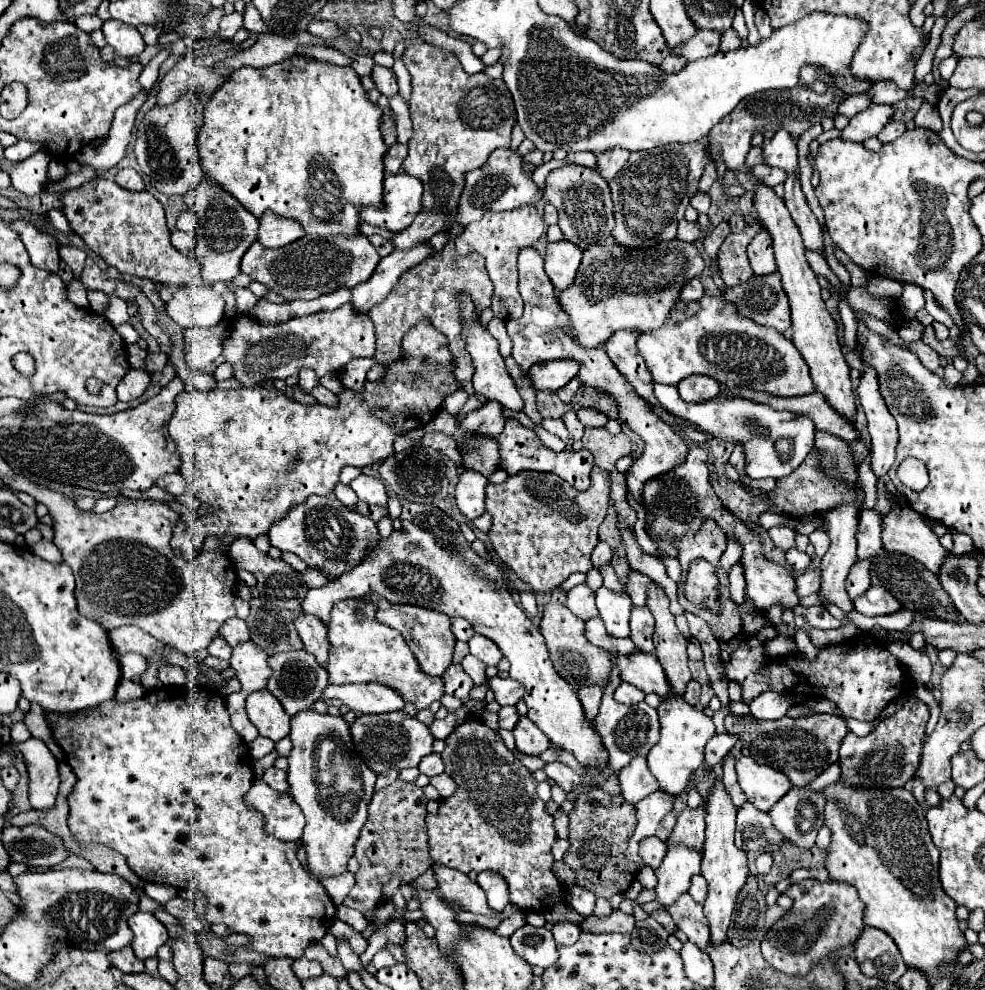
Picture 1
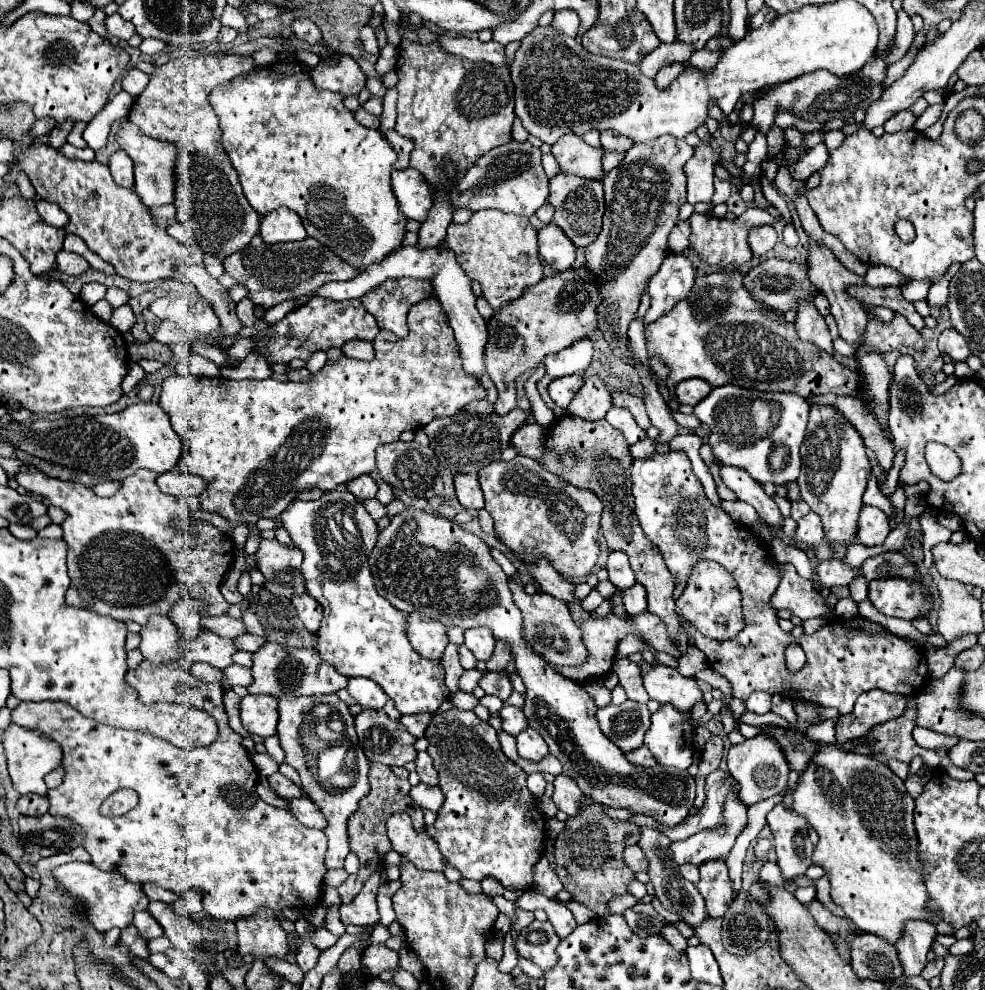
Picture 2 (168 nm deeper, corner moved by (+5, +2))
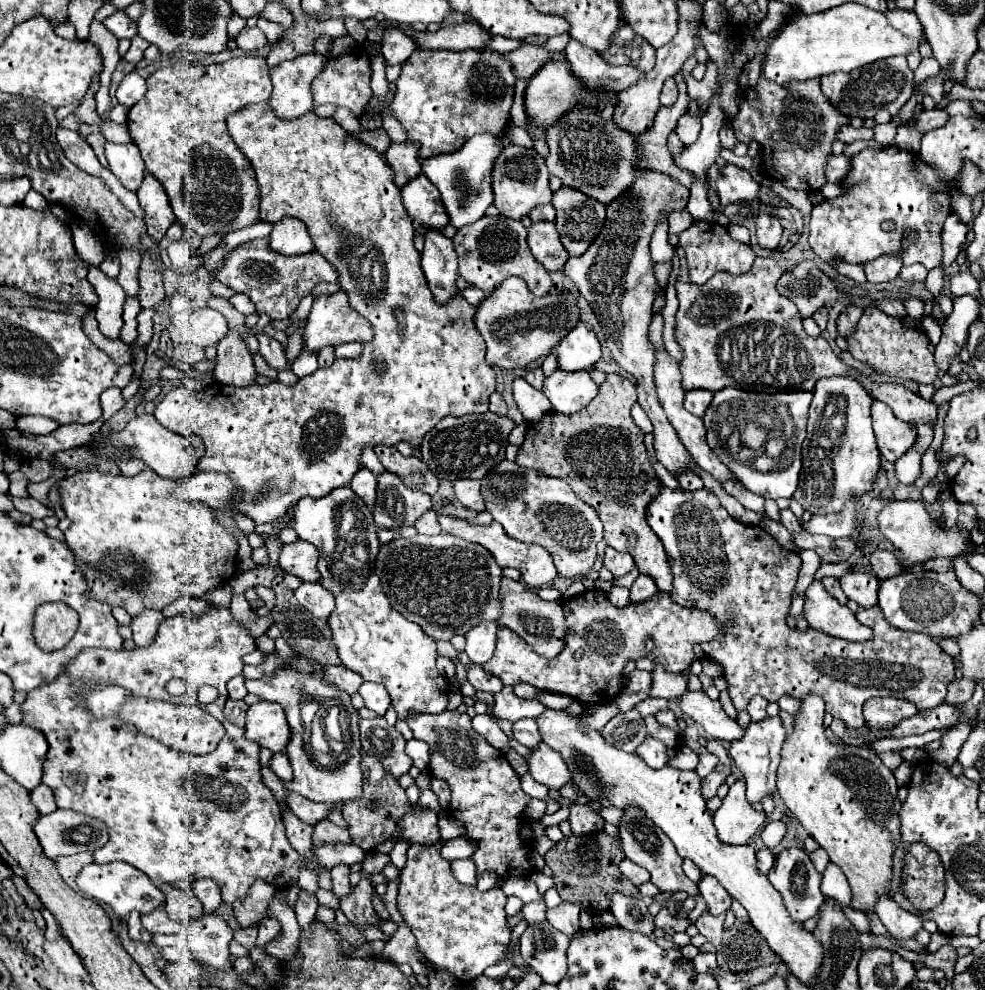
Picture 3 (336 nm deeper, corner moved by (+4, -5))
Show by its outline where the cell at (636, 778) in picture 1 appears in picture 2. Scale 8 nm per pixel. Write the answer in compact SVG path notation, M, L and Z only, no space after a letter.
M642 745L640 749L636 749L636 751L630 751L630 753L626 755L626 759L628 759L630 763L640 765L640 767L654 767L654 765L656 765L654 757L650 755L648 747L644 747L644 745Z

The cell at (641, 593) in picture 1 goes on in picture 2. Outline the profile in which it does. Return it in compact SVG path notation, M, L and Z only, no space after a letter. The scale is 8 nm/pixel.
M612 551L608 555L606 567L608 567L608 573L610 573L610 581L618 589L624 591L624 589L632 587L632 583L636 583L634 581L634 571L630 569L630 563L628 563L628 557L622 551Z

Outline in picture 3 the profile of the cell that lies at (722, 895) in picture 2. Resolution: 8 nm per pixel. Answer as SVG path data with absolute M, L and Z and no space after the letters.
M703 876L697 886L699 886L699 892L705 898L707 908L709 908L709 912L713 916L719 916L719 914L723 914L723 912L727 912L731 908L731 900L733 898L729 898L727 890L715 878Z

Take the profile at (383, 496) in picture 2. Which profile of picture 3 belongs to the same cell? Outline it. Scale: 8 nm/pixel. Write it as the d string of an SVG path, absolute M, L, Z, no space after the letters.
M366 445L363 448L361 461L362 464L366 468L370 469L371 472L373 472L377 477L379 477L384 472L384 468L375 454L374 447L372 445Z

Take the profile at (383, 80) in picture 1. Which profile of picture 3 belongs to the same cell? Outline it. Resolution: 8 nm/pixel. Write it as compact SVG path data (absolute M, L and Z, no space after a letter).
M391 24L385 28L383 40L381 40L381 52L387 60L387 64L403 64L413 50L417 48L417 42L405 34L405 30L399 28L399 24Z

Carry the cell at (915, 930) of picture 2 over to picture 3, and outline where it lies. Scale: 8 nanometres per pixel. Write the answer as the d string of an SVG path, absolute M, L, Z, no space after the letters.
M889 896L877 898L875 912L877 912L879 920L883 922L883 926L887 928L887 932L897 940L913 938L917 934L917 930L921 928L921 918L917 914L911 914L911 912L899 908L895 904L895 900Z

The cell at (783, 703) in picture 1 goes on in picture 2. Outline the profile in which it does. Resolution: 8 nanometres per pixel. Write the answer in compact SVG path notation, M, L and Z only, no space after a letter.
M752 693L746 701L746 707L748 707L748 711L764 715L770 711L770 701L772 701L772 697L768 693Z

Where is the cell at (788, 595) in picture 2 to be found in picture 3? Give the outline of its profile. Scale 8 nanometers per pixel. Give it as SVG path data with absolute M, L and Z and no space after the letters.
M813 582L805 594L807 594L807 600L805 600L803 614L809 622L809 628L821 630L837 638L853 640L853 642L865 642L873 638L873 630L857 622L855 614L845 604L839 604L823 588L821 582Z

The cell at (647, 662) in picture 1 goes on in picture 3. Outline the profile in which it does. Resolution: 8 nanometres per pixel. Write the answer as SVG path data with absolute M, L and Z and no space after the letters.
M687 690L679 700L683 716L693 718L697 724L701 724L711 738L735 742L743 738L743 728L737 724L737 720L729 718L725 710L721 708L719 700L711 700L703 690L691 692Z

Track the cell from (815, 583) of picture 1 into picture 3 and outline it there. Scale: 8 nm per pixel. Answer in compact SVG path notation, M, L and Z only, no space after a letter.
M847 572L839 578L843 592L849 600L855 600L863 608L873 608L877 604L879 580L867 572Z

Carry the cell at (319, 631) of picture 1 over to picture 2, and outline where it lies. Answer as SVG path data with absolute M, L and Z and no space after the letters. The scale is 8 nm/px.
M302 593L302 595L296 595L292 599L294 607L296 607L296 615L300 617L300 621L304 623L304 627L316 635L318 629L320 629L320 621L322 621L322 607L318 605L316 599L312 599L310 595Z

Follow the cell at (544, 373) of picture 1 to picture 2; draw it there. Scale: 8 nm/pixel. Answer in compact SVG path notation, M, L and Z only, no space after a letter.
M582 339L580 343L574 343L572 347L568 347L564 351L546 355L546 359L544 359L546 375L550 375L552 379L558 379L558 377L574 375L574 373L584 373L584 369L592 361L592 353L594 353L592 341Z

